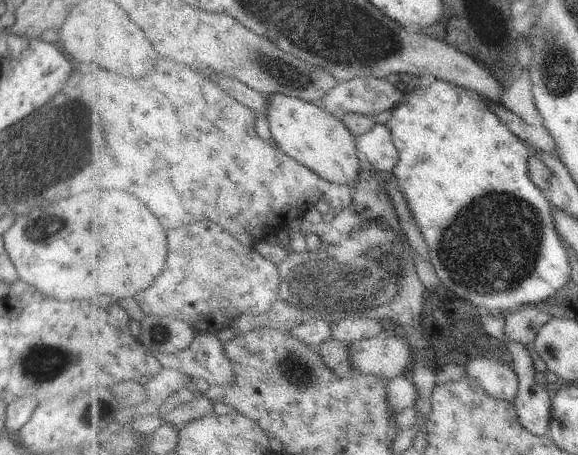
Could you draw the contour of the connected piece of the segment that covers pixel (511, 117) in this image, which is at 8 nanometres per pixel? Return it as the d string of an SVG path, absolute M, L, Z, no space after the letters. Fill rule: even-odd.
M492 99L485 100L489 107L501 118L504 124L508 125L523 141L528 141L530 147L534 147L537 151L545 153L554 153L557 156L556 145L553 136L542 126L535 127L528 124L504 103L493 101Z

